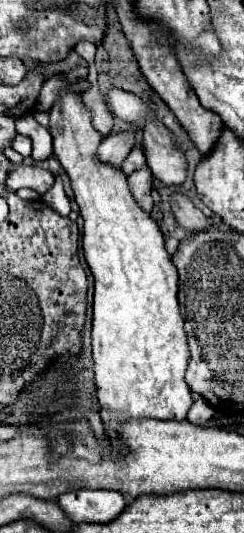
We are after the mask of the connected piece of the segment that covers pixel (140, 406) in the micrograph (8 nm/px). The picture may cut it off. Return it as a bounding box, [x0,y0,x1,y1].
[48,91,192,439]

